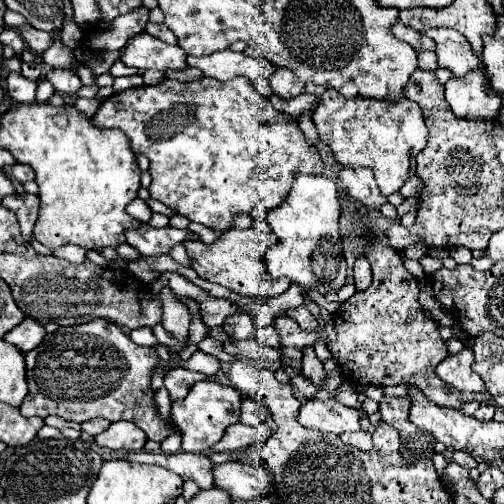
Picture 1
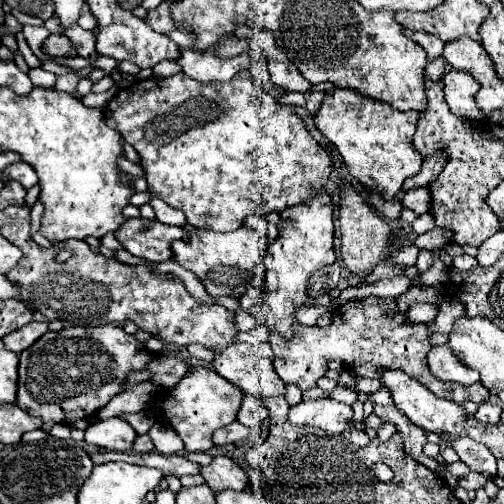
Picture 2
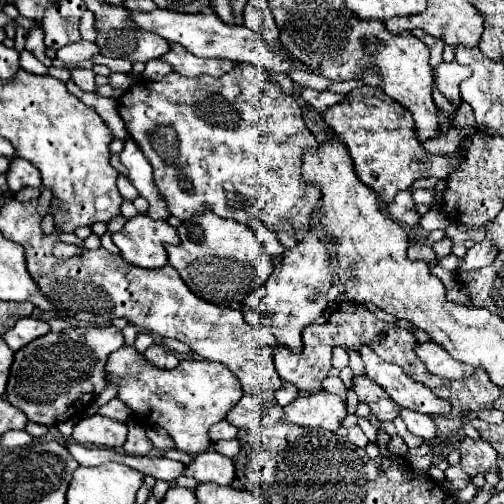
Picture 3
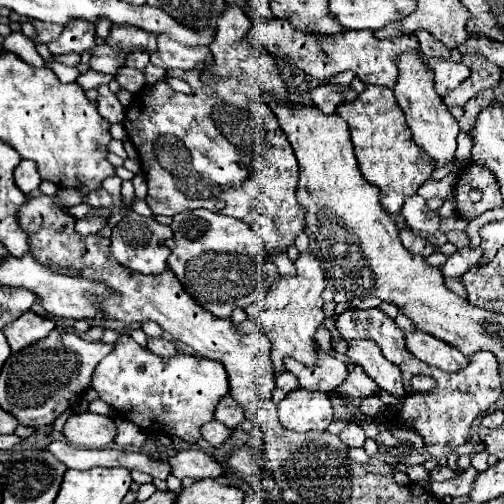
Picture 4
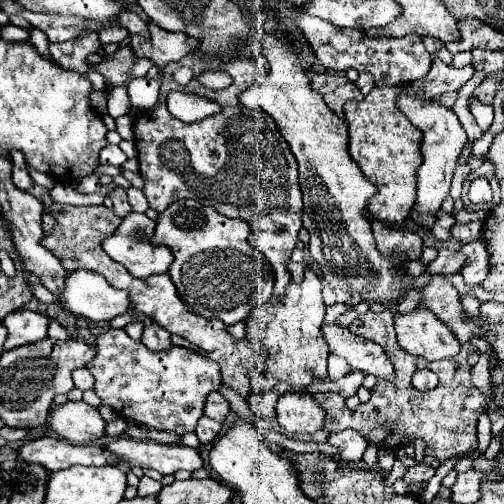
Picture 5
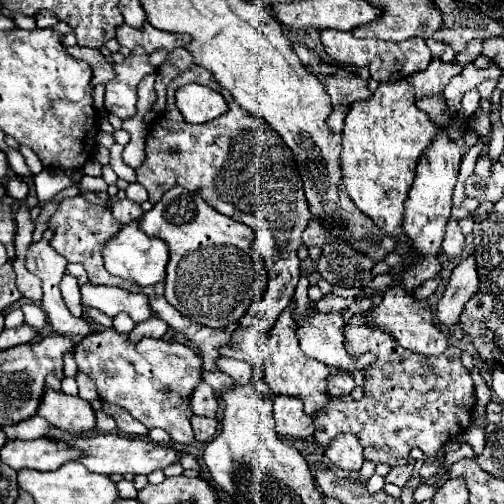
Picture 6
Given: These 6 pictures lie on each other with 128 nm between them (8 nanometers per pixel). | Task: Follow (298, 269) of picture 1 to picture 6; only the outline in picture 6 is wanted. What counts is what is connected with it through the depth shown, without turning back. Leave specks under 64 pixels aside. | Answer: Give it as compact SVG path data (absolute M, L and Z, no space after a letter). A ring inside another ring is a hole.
M290 304L278 316L276 324L272 326L272 330L268 334L266 356L264 356L264 380L266 380L266 384L270 386L270 390L274 394L300 398L304 402L304 410L310 416L314 416L316 414L316 406L324 406L328 402L326 378L328 378L330 370L324 364L320 364L316 360L310 360L308 356L304 356L304 352L300 352L298 336L296 336L298 322L294 318L296 318L294 316L294 304Z

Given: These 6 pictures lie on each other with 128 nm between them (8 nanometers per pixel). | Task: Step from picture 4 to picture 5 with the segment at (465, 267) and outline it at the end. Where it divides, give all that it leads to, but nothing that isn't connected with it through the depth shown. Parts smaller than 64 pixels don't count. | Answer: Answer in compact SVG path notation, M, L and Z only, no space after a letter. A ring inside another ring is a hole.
M441 248L434 262L428 266L428 274L456 274L460 272L466 256L461 251Z

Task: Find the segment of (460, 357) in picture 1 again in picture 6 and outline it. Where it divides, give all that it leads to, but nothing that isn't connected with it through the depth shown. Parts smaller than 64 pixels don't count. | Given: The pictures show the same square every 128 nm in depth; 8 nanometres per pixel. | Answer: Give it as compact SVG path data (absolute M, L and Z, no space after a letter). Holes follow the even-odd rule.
M390 286L382 298L382 302L366 312L366 322L374 328L382 328L388 332L402 348L424 356L438 356L448 348L448 336L434 324L434 316L430 312L428 300L416 300L406 294L400 286Z

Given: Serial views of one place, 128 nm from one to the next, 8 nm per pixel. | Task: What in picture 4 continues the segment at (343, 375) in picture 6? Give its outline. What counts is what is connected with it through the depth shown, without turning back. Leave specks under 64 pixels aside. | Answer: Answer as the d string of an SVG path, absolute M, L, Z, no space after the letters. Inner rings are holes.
M356 366L348 378L338 386L338 392L346 398L368 398L368 396L374 396L380 388L368 378L368 374Z

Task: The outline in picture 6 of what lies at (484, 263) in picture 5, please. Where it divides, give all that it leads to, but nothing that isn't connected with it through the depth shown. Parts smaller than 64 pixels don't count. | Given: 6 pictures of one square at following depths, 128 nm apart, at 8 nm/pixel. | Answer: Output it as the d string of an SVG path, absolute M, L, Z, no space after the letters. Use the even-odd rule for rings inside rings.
M474 254L460 258L456 268L452 270L446 292L438 302L438 322L442 326L458 324L464 304L478 292L478 284L480 284L480 278L476 272Z

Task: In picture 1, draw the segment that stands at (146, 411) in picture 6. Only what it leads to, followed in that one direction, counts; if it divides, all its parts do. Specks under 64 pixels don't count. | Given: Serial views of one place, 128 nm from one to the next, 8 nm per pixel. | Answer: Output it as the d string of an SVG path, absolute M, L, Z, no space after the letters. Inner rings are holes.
M196 382L188 396L180 402L172 404L172 418L174 424L182 430L182 450L184 452L204 452L212 444L216 444L224 430L240 420L240 402L242 394L232 388L224 386L220 382Z

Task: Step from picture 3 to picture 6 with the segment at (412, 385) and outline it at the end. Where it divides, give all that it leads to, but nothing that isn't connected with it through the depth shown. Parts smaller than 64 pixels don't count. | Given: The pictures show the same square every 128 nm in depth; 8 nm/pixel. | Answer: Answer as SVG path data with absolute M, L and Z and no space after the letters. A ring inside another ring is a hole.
M302 270L302 276L300 276L300 282L296 286L296 292L294 292L294 304L296 304L296 320L300 320L300 328L298 328L298 340L302 344L302 350L308 358L314 358L322 364L326 364L328 368L336 368L336 370L346 370L346 372L354 372L354 370L366 370L368 366L374 364L376 360L376 354L372 352L366 352L366 354L360 354L360 356L352 356L346 348L344 348L344 318L342 314L318 314L314 308L312 308L312 302L308 300L308 276L306 276L306 270Z

